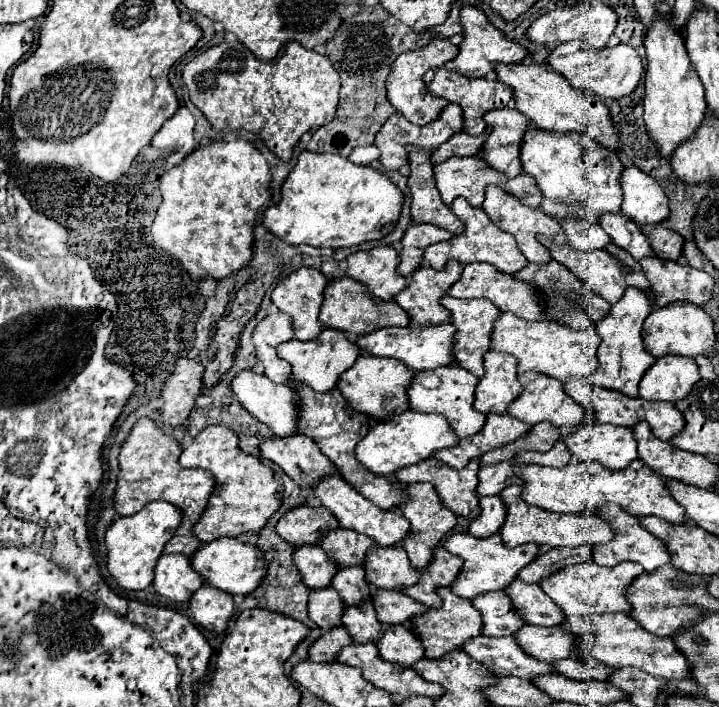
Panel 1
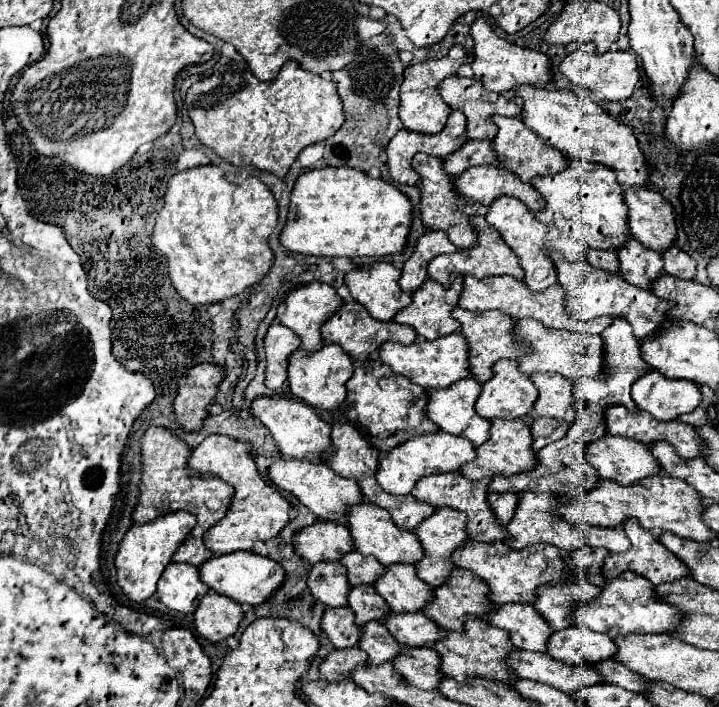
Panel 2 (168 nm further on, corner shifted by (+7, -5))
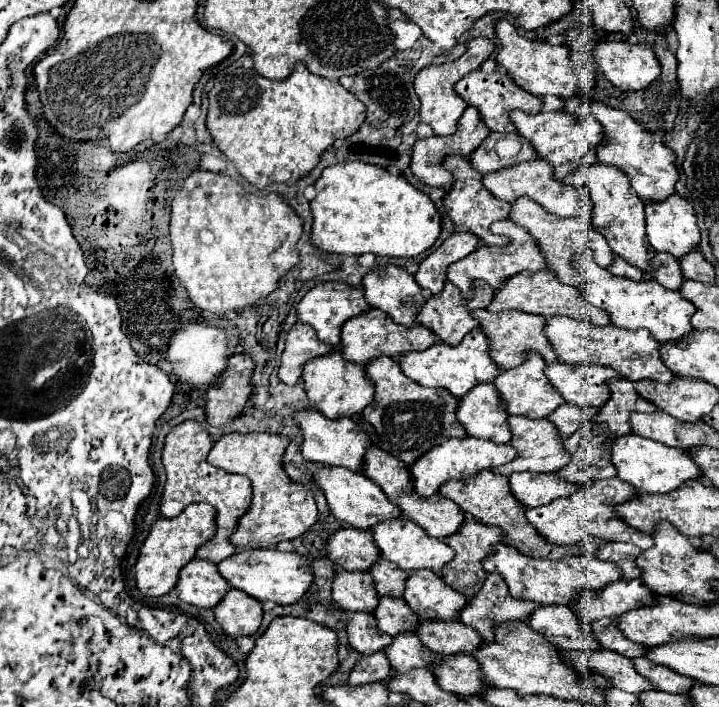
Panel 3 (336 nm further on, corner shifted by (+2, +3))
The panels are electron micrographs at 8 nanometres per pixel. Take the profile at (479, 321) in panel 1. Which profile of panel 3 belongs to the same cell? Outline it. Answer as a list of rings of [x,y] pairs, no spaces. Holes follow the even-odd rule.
[[[474,310],[470,312],[472,318],[476,318],[480,322],[480,330],[484,332],[484,336],[490,338],[490,358],[498,364],[498,368],[508,370],[514,368],[522,362],[522,354],[528,350],[534,350],[538,354],[542,354],[542,358],[546,360],[546,364],[556,362],[556,354],[550,346],[550,342],[546,340],[542,328],[544,328],[544,318],[536,316],[536,314],[524,314],[518,310],[506,310],[506,312],[486,312],[486,310]]]

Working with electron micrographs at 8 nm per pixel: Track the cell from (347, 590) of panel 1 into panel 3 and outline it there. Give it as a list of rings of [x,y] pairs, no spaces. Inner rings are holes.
[[[378,596],[378,606],[374,610],[378,628],[390,636],[398,632],[414,632],[418,626],[418,618],[410,612],[402,598]]]

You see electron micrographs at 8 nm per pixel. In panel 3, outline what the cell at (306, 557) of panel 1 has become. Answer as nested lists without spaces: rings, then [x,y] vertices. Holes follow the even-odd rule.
[[[338,568],[332,582],[332,600],[350,612],[374,612],[376,592],[368,572],[348,572]]]

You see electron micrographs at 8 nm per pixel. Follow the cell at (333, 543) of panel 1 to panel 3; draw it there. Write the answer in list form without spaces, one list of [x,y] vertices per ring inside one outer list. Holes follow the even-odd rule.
[[[380,558],[376,564],[372,564],[372,568],[368,572],[374,578],[374,588],[378,594],[398,596],[398,598],[402,596],[408,572],[402,572],[396,564],[390,564],[390,560],[384,560],[384,558]]]

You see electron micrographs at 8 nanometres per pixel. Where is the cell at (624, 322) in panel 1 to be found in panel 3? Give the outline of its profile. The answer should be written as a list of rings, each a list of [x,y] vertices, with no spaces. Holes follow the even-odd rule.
[[[614,378],[606,382],[608,390],[610,390],[610,398],[608,402],[598,408],[596,416],[592,416],[590,420],[582,422],[580,428],[568,436],[564,440],[564,448],[568,450],[568,454],[572,456],[570,464],[566,464],[564,468],[560,468],[558,472],[554,472],[558,478],[570,482],[570,484],[588,484],[600,478],[612,478],[616,476],[616,468],[610,464],[610,442],[626,432],[630,432],[630,422],[628,422],[628,414],[632,410],[636,412],[654,412],[656,406],[650,404],[648,400],[644,400],[642,396],[638,396],[638,392],[634,390],[634,384],[626,378]]]

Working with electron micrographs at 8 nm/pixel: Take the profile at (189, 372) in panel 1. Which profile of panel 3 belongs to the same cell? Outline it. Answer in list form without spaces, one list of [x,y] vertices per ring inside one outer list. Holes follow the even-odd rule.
[[[234,354],[228,358],[228,368],[204,394],[204,412],[212,426],[226,426],[234,416],[242,412],[252,392],[252,368],[254,362],[246,354]]]

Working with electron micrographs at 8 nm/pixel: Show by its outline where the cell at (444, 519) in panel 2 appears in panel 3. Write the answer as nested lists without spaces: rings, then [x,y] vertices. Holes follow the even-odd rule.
[[[466,518],[462,522],[462,526],[458,528],[458,532],[454,532],[450,538],[446,538],[446,544],[454,550],[454,558],[442,566],[442,578],[444,582],[462,592],[464,596],[474,596],[478,592],[478,588],[484,584],[486,580],[486,572],[482,570],[482,558],[488,556],[490,548],[496,544],[496,542],[502,542],[502,534],[498,532],[498,528],[494,526],[486,526],[482,522],[478,522],[476,518]]]

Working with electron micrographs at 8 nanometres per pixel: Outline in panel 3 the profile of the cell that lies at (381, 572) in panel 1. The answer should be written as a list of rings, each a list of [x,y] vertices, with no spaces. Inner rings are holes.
[[[416,570],[406,578],[402,598],[420,620],[452,620],[464,608],[466,596],[452,590],[432,570]]]

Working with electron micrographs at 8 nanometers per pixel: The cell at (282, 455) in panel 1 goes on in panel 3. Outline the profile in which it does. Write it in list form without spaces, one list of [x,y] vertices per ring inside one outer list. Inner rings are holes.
[[[322,466],[314,474],[314,484],[324,492],[326,502],[328,502],[332,514],[336,516],[336,520],[346,522],[348,526],[368,530],[382,520],[400,516],[400,510],[386,498],[382,488],[378,488],[378,484],[374,484],[362,472],[354,472],[354,470],[340,468],[340,466]]]

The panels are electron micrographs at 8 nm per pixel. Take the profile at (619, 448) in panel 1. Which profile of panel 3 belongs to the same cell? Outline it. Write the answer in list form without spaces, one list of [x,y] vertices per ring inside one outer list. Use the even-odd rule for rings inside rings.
[[[626,434],[614,440],[614,444],[610,444],[610,454],[612,454],[612,464],[618,470],[618,478],[632,484],[638,492],[648,492],[648,494],[670,492],[678,488],[678,484],[700,476],[698,466],[690,460],[686,450],[670,448],[666,444],[654,442],[638,434]]]

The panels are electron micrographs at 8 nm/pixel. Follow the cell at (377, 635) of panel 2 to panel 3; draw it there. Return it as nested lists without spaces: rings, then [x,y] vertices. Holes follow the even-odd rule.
[[[414,632],[396,634],[392,644],[384,648],[384,654],[390,660],[390,666],[398,672],[406,672],[420,666],[432,668],[436,662],[442,660],[440,654],[434,654],[428,648],[424,648],[424,644],[418,640]]]

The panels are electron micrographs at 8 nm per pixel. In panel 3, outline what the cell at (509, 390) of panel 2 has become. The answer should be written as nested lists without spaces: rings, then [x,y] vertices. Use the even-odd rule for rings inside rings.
[[[526,352],[524,354],[524,362],[516,368],[504,370],[496,376],[494,386],[502,398],[502,408],[508,414],[522,414],[528,418],[546,418],[550,412],[554,412],[564,400],[558,396],[558,392],[554,392],[552,384],[546,380],[544,376],[544,358],[538,352]]]

